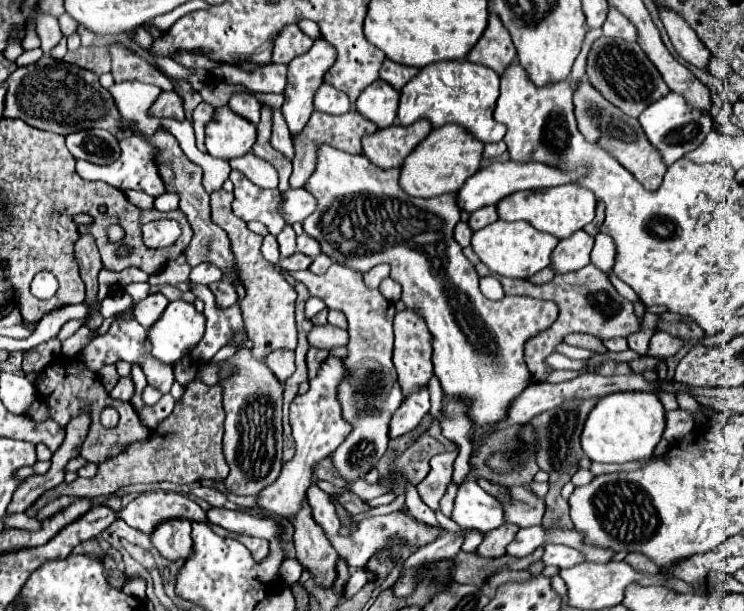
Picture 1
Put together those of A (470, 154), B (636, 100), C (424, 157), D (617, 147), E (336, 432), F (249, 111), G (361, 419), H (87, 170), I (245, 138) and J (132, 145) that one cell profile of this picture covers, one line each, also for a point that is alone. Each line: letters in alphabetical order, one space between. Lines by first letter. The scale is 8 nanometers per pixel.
A C
B
D
E
F
G
H J
I

